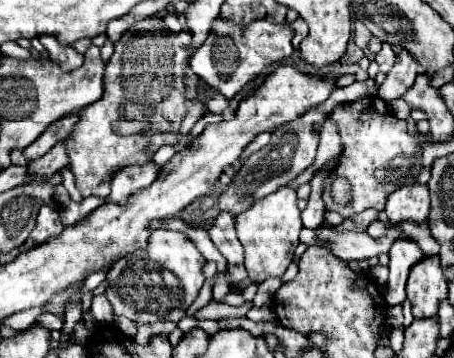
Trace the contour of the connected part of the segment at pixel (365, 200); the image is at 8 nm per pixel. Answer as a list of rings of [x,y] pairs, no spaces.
[[[363,98],[351,104],[339,104],[331,118],[337,122],[337,130],[343,138],[343,154],[339,166],[333,170],[335,176],[343,176],[353,186],[353,204],[337,206],[331,198],[329,186],[323,192],[325,208],[339,212],[343,218],[349,218],[353,212],[363,212],[367,208],[383,210],[385,200],[391,192],[405,184],[413,184],[421,170],[417,170],[417,154],[421,154],[425,142],[435,142],[435,138],[423,136],[415,138],[407,132],[405,120],[399,120],[385,112],[385,102],[379,98]]]

